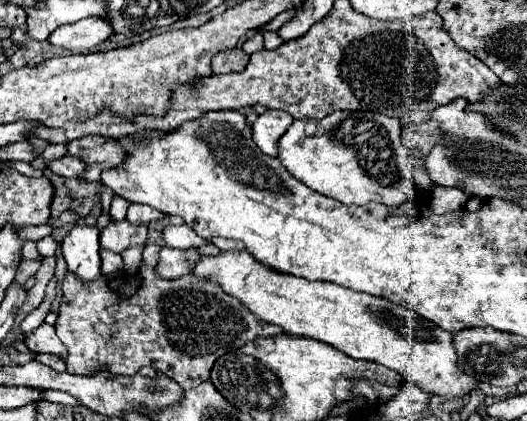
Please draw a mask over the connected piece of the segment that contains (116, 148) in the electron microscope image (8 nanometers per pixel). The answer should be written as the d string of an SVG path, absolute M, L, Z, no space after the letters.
M97 135L81 137L69 143L69 155L79 157L87 163L87 169L83 171L81 181L99 181L99 175L103 169L113 169L123 163L123 145L115 139L105 139Z

